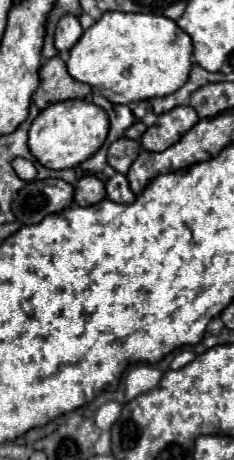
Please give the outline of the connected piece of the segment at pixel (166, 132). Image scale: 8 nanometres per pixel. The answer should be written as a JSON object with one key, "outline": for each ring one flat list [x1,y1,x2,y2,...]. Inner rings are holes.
{"outline":[[175,107,157,117,157,123,141,137,141,145,147,151,165,151,177,143,177,139,181,139,181,135,185,135,185,131,189,131,197,121,199,117,193,107]]}

